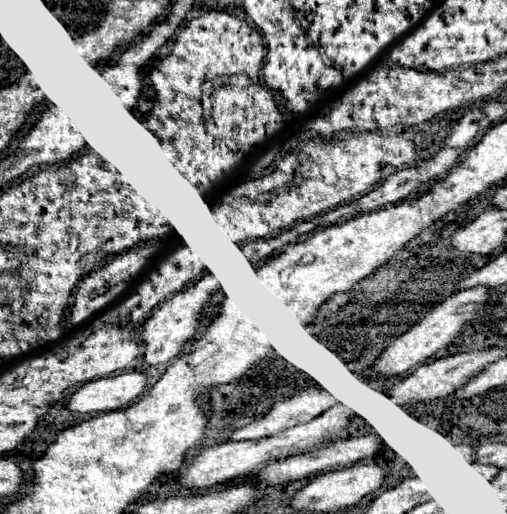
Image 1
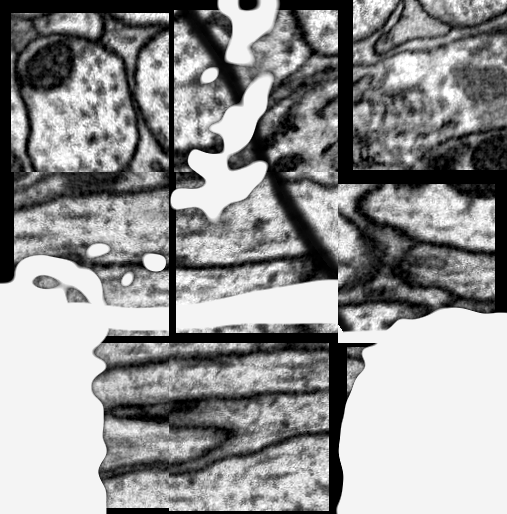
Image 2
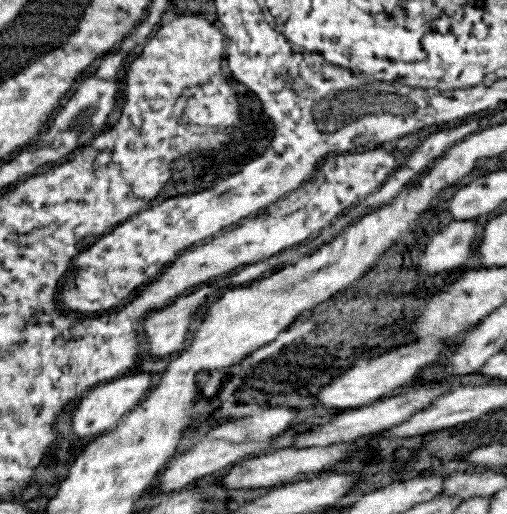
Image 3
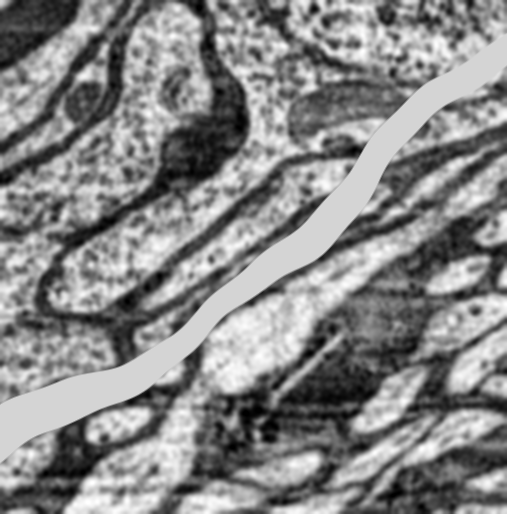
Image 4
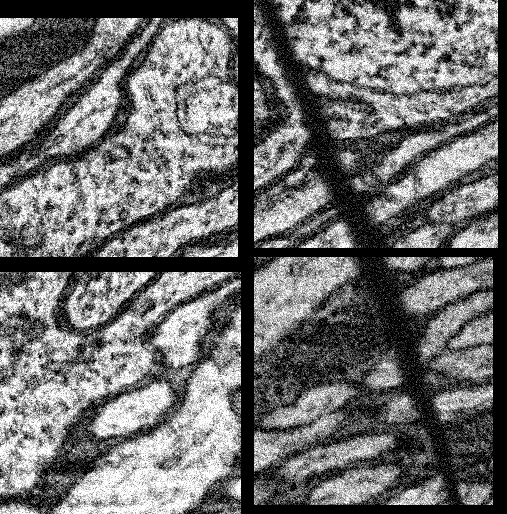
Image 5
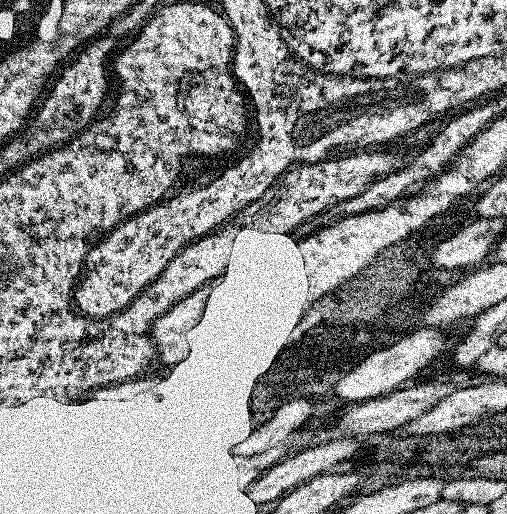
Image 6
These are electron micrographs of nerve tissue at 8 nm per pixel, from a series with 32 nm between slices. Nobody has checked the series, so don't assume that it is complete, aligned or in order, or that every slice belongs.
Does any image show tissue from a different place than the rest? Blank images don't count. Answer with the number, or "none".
2

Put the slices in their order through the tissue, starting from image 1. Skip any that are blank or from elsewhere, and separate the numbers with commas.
1, 5, 6, 3, 4

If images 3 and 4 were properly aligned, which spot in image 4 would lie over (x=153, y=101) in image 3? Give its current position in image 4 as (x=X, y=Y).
(x=142, y=83)

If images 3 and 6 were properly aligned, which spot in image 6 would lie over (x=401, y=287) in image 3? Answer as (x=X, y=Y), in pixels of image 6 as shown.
(x=402, y=279)

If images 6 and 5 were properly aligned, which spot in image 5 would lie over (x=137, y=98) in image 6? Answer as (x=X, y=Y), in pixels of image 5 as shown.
(x=146, y=115)

